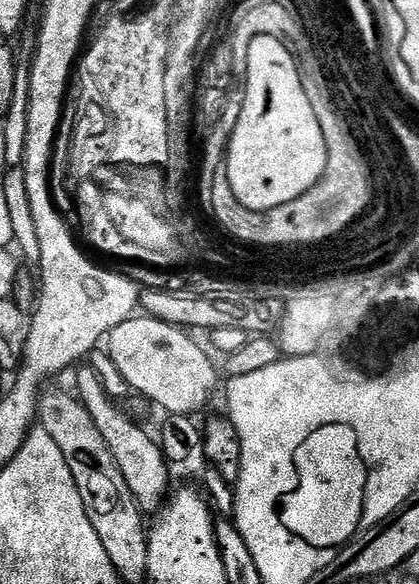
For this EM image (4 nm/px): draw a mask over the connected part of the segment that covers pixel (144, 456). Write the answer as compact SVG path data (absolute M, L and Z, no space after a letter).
M90 366L80 367L79 370L80 372L75 376L74 391L85 406L85 410L89 410L97 431L105 437L105 442L109 442L109 450L113 458L117 458L117 467L125 476L125 483L129 485L129 490L133 490L133 498L137 498L144 513L158 512L163 507L169 489L172 487L170 486L172 469L163 456L160 441L154 435L151 437L141 425L134 424L130 420L132 417L118 408L120 405L106 393L105 387Z

